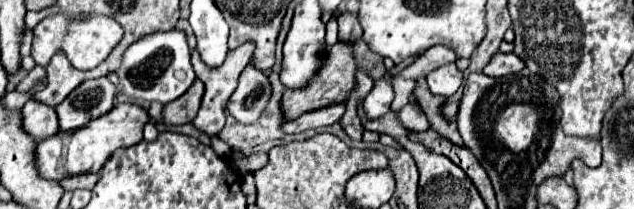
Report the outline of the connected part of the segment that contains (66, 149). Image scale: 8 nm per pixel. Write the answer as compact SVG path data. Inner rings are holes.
M115 104L105 116L91 120L85 128L77 128L77 132L59 132L57 136L49 136L49 140L35 140L37 172L41 178L57 182L65 176L97 174L117 148L127 148L143 140L143 126L147 120L149 114L137 104Z

